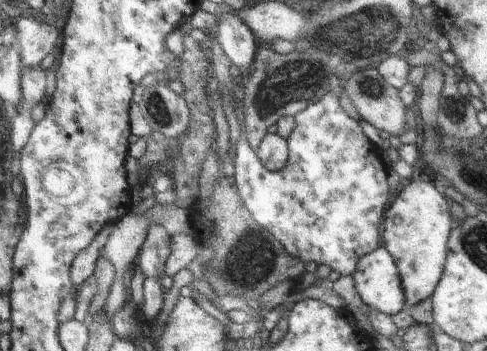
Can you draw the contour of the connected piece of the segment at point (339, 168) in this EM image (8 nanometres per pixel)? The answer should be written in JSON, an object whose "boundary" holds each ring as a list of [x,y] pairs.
{"boundary":[[[329,90],[314,104],[294,115],[295,126],[288,138],[289,162],[280,172],[266,170],[261,165],[255,151],[250,148],[239,125],[239,137],[233,144],[230,139],[231,152],[235,165],[235,184],[245,206],[253,218],[266,227],[278,238],[290,256],[297,257],[303,263],[316,262],[317,265],[328,264],[331,270],[341,275],[356,272],[357,265],[364,256],[380,246],[380,218],[384,206],[388,204],[390,188],[388,174],[378,156],[375,144],[370,144],[362,134],[356,120],[352,120],[340,106],[338,95]]]}

